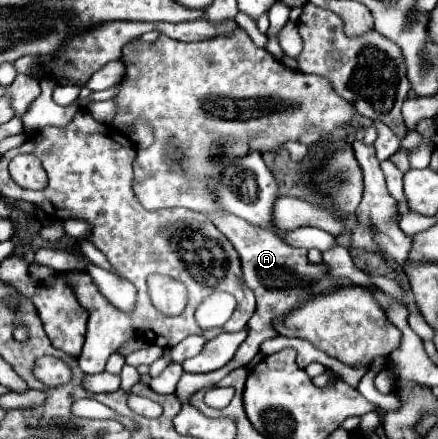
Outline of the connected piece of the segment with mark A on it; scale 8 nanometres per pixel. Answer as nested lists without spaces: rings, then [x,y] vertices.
[[[213,210],[213,212],[207,212],[205,214],[225,236],[227,240],[235,246],[235,250],[239,252],[239,258],[241,258],[241,266],[243,266],[243,278],[245,278],[245,284],[255,292],[255,298],[257,298],[257,310],[253,314],[253,318],[249,320],[249,336],[245,338],[245,342],[239,346],[235,358],[211,372],[211,374],[183,374],[179,384],[177,384],[177,390],[175,390],[175,396],[181,400],[181,404],[189,404],[189,398],[201,390],[201,388],[209,388],[209,386],[215,386],[223,376],[227,376],[231,370],[235,368],[241,368],[241,366],[247,366],[249,360],[259,352],[259,344],[267,338],[273,338],[277,332],[273,330],[273,320],[279,320],[283,318],[287,312],[291,312],[295,306],[299,306],[301,302],[305,302],[307,298],[315,296],[315,294],[321,294],[321,292],[327,292],[327,290],[333,290],[335,286],[349,286],[351,282],[349,280],[329,280],[323,272],[323,266],[313,266],[307,262],[307,250],[303,248],[291,248],[287,246],[273,230],[267,230],[267,228],[261,228],[261,226],[253,226],[249,222],[245,222],[243,218],[235,218],[231,214],[225,214],[221,210]]]

